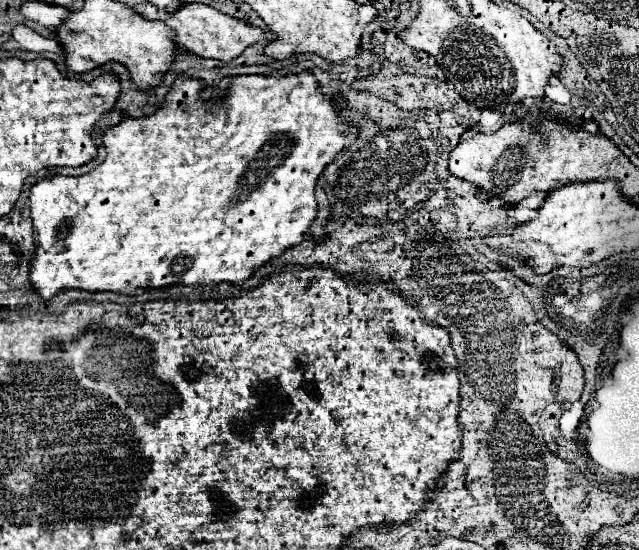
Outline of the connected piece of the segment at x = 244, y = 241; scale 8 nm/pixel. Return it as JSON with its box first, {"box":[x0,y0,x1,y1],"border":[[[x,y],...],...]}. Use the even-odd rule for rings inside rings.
{"box":[30,70,358,298],"border":[[[310,70],[300,74],[286,74],[286,76],[234,76],[230,86],[222,98],[222,104],[216,100],[204,100],[200,94],[204,92],[204,82],[200,78],[186,78],[178,76],[172,84],[170,92],[164,98],[164,104],[156,108],[152,114],[142,118],[124,118],[122,122],[108,126],[102,134],[102,144],[106,148],[106,158],[98,164],[92,172],[82,176],[52,176],[42,178],[30,188],[30,210],[32,210],[32,224],[34,224],[34,244],[36,256],[30,268],[30,282],[42,298],[52,298],[66,288],[80,288],[80,290],[112,290],[118,294],[134,296],[138,288],[160,288],[170,284],[220,284],[232,282],[242,284],[250,274],[268,262],[274,256],[280,256],[282,250],[296,246],[302,242],[304,232],[316,218],[316,198],[314,186],[324,172],[324,168],[334,160],[334,156],[348,144],[354,144],[358,138],[358,126],[346,122],[338,110],[346,104],[342,94],[334,98],[322,94],[318,80]]]}

